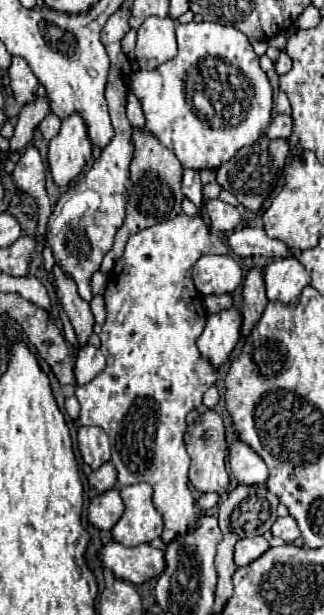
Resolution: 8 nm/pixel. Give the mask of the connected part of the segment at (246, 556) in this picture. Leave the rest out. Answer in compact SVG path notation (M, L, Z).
M265 537L239 539L235 545L235 565L243 567L243 565L255 561L257 557L261 557L267 549L269 549L269 543Z

